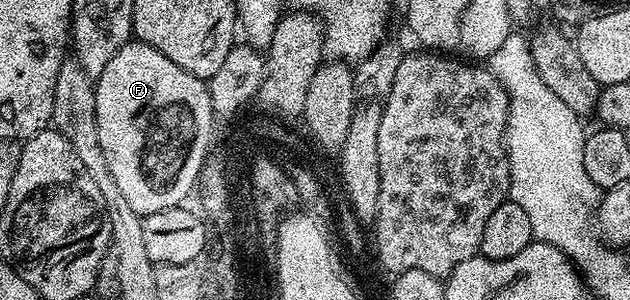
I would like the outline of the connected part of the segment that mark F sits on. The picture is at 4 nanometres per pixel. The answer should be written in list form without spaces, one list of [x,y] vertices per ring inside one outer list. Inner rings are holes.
[[[135,38],[124,44],[114,58],[110,58],[106,70],[95,77],[94,83],[98,142],[102,146],[102,154],[106,154],[110,174],[114,174],[114,182],[118,182],[127,204],[141,218],[158,210],[183,205],[200,172],[205,171],[200,152],[204,152],[208,136],[208,114],[212,101],[207,83],[201,77],[182,70],[182,66],[170,62],[170,58],[154,50],[154,46]]]

